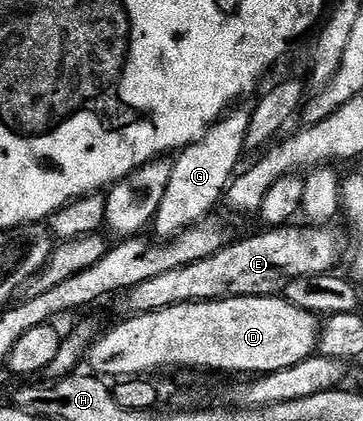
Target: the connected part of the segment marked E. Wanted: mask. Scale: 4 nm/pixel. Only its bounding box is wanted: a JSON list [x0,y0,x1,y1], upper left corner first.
[123,226,347,314]

